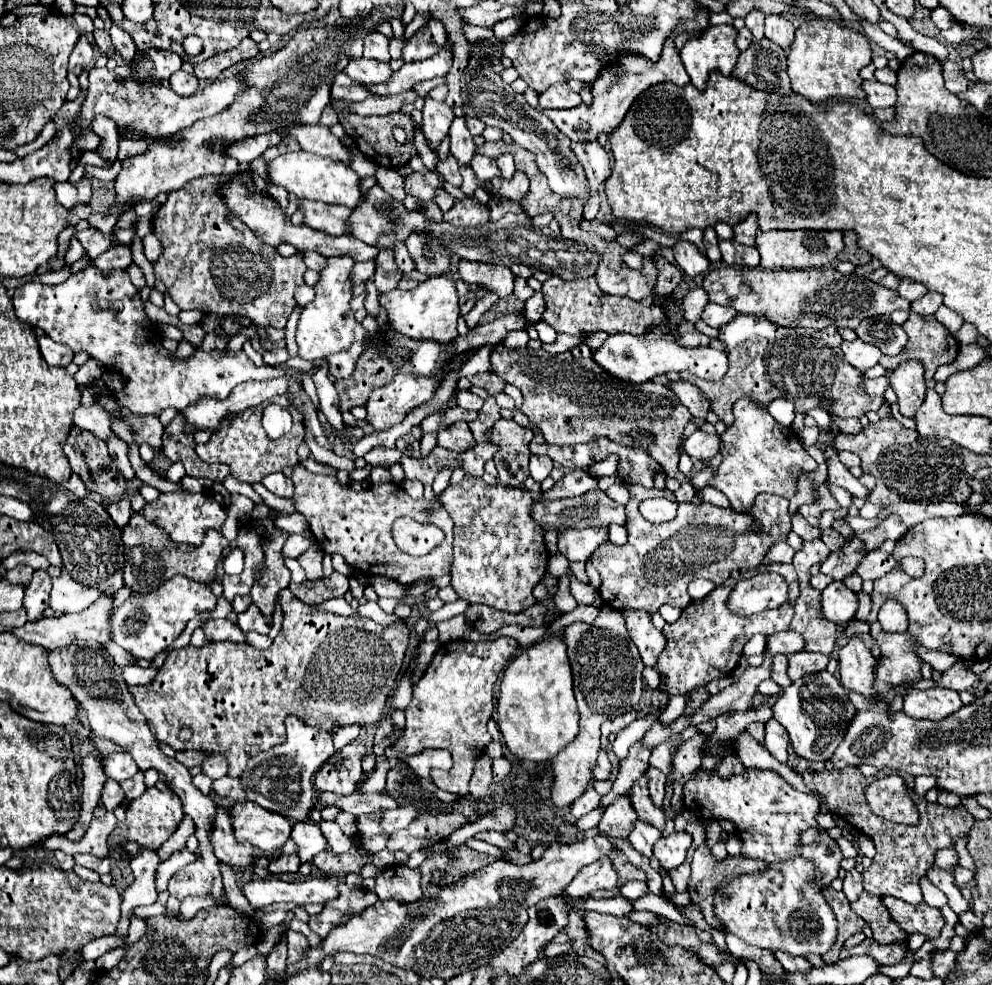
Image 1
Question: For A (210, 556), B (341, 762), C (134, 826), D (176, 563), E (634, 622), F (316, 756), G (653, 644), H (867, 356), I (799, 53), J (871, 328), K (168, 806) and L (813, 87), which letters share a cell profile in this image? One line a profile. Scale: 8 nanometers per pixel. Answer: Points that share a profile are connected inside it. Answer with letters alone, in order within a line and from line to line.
A D
B
C K
E G
F
H
I L
J

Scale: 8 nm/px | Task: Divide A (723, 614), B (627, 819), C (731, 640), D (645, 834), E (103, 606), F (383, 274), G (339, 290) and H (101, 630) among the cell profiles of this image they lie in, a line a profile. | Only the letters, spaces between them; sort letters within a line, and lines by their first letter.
A C
B
D
E H
F
G

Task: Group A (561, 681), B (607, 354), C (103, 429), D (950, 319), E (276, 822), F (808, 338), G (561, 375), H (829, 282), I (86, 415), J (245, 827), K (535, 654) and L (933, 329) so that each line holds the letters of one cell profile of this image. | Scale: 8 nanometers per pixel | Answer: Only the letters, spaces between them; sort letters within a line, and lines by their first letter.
A K
B
C I
D
E J
F
G
H
L

